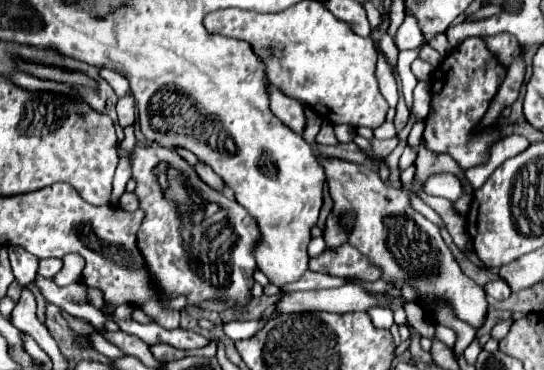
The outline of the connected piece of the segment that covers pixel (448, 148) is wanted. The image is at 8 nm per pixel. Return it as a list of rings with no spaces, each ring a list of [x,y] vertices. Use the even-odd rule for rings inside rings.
[[[474,36],[464,40],[456,52],[450,52],[438,66],[432,82],[430,82],[430,114],[424,120],[424,132],[422,132],[422,140],[426,144],[428,150],[432,150],[434,154],[450,154],[462,168],[472,168],[472,166],[480,166],[482,162],[486,162],[486,154],[490,152],[490,146],[500,140],[500,130],[498,126],[486,126],[480,132],[476,132],[476,128],[480,126],[480,120],[484,118],[492,98],[498,92],[498,86],[502,84],[506,76],[506,66],[502,66],[502,62],[490,52],[490,48],[486,46],[484,38]]]

